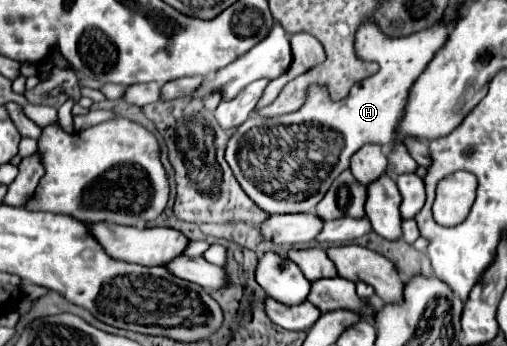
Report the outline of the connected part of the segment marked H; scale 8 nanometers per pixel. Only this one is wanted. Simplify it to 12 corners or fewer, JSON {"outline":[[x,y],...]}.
{"outline":[[446,20],[390,38],[362,24],[380,70],[340,102],[254,114],[226,162],[268,214],[314,210],[362,144],[392,144]]}

